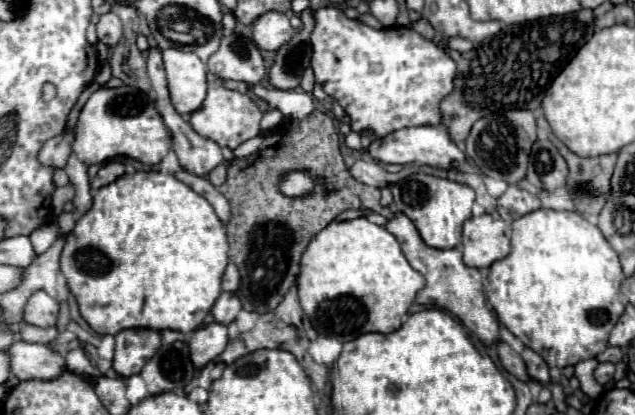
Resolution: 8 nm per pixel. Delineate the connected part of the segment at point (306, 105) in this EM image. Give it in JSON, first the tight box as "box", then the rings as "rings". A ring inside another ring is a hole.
{"box":[251,84,313,118],"rings":[[[261,84],[251,86],[251,90],[263,98],[271,108],[277,108],[285,118],[305,118],[309,112],[313,112],[313,96],[305,90],[293,90],[293,92],[281,92],[263,88]]]}

